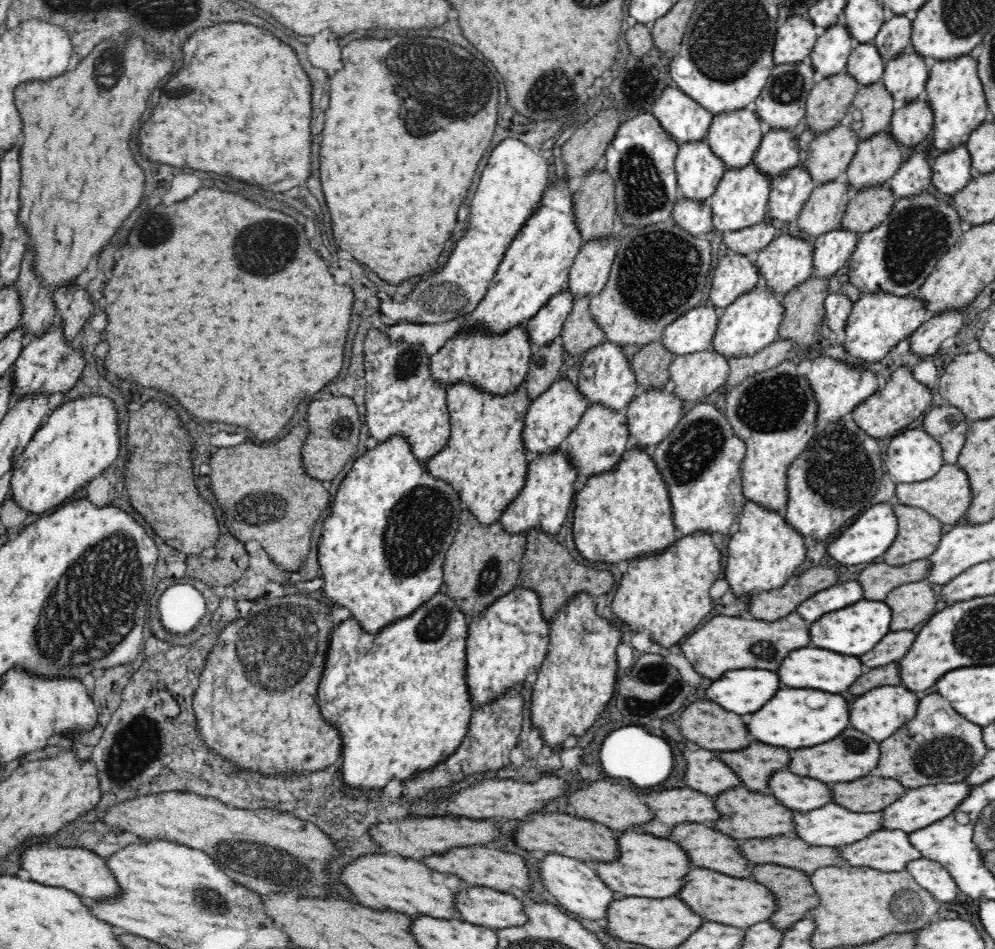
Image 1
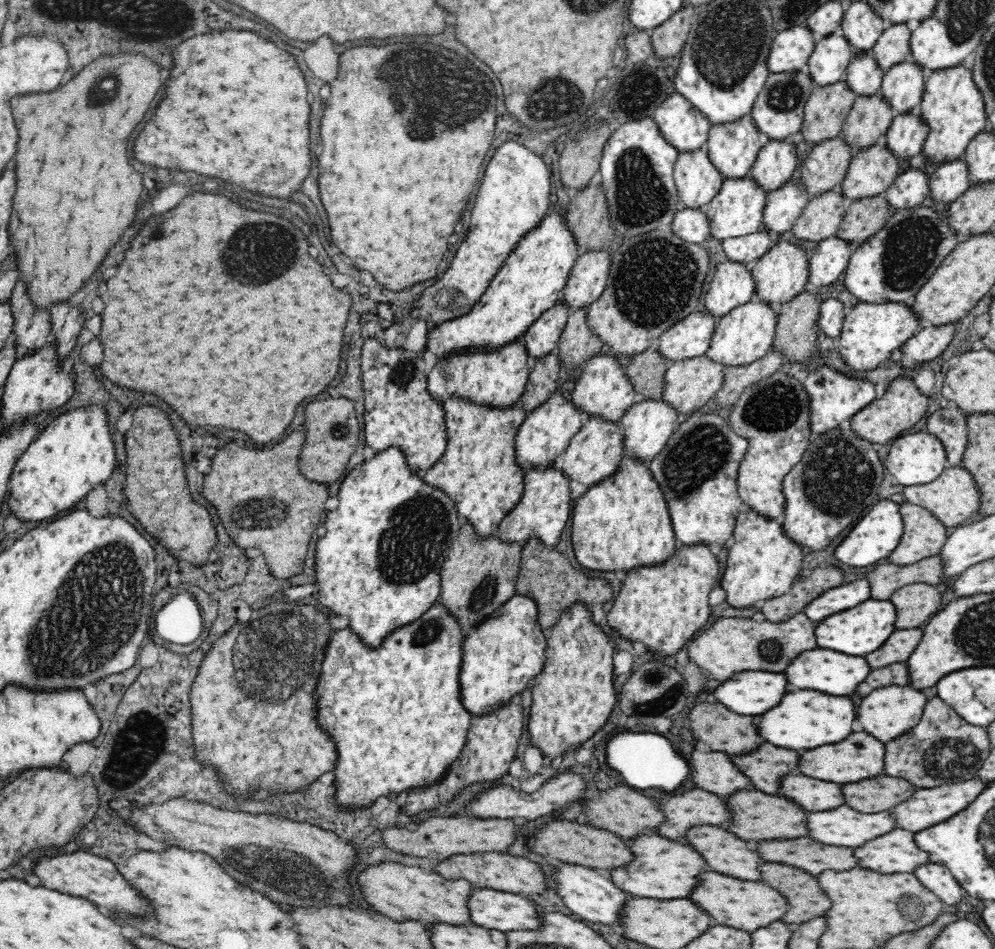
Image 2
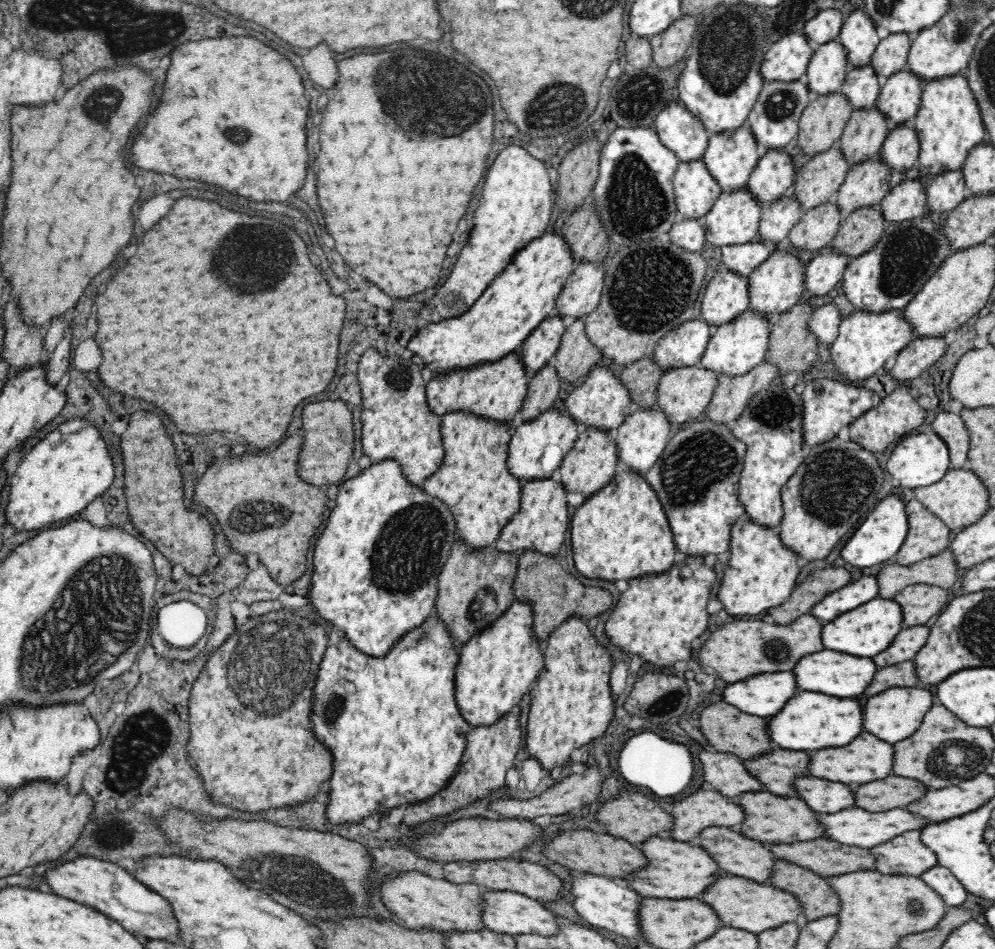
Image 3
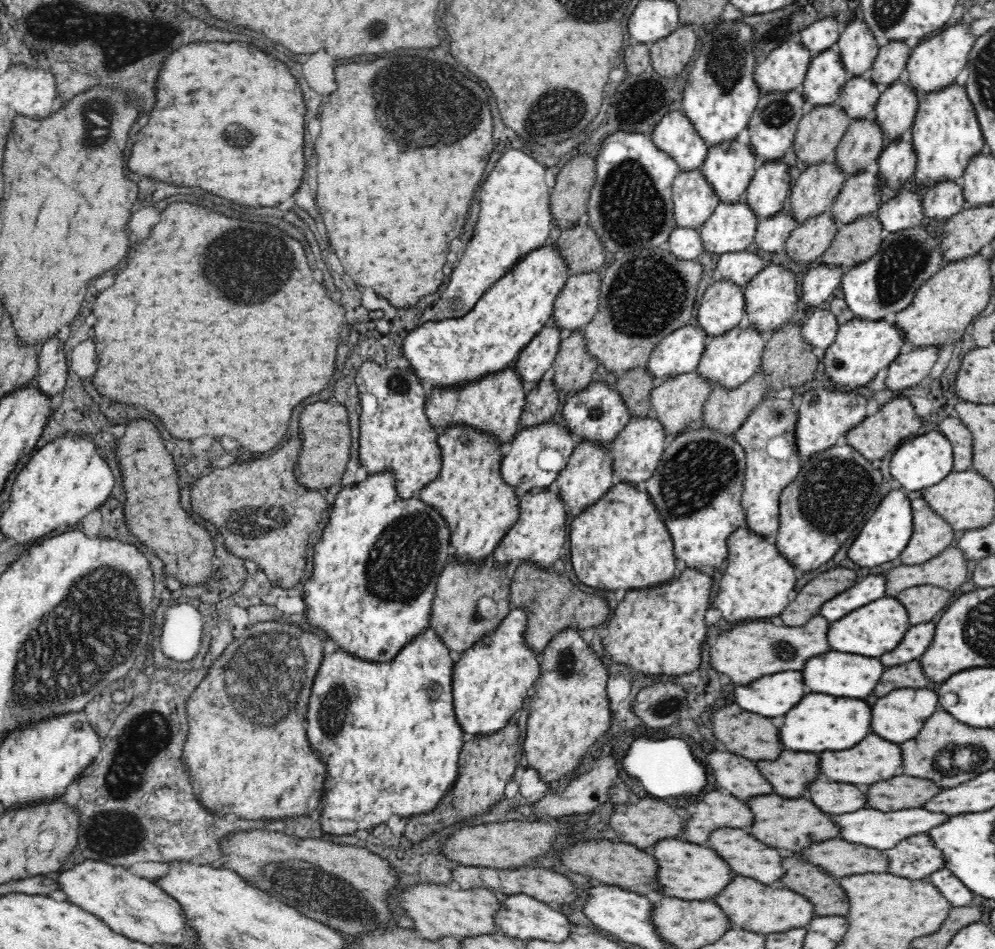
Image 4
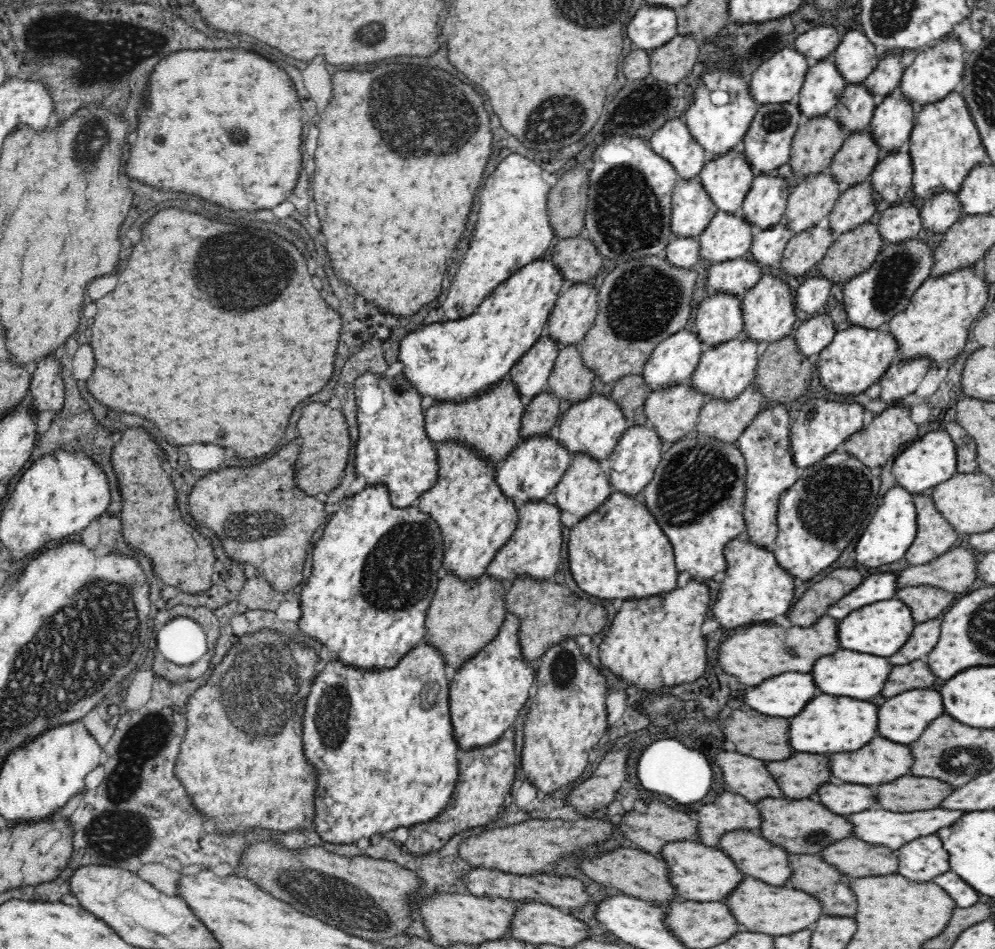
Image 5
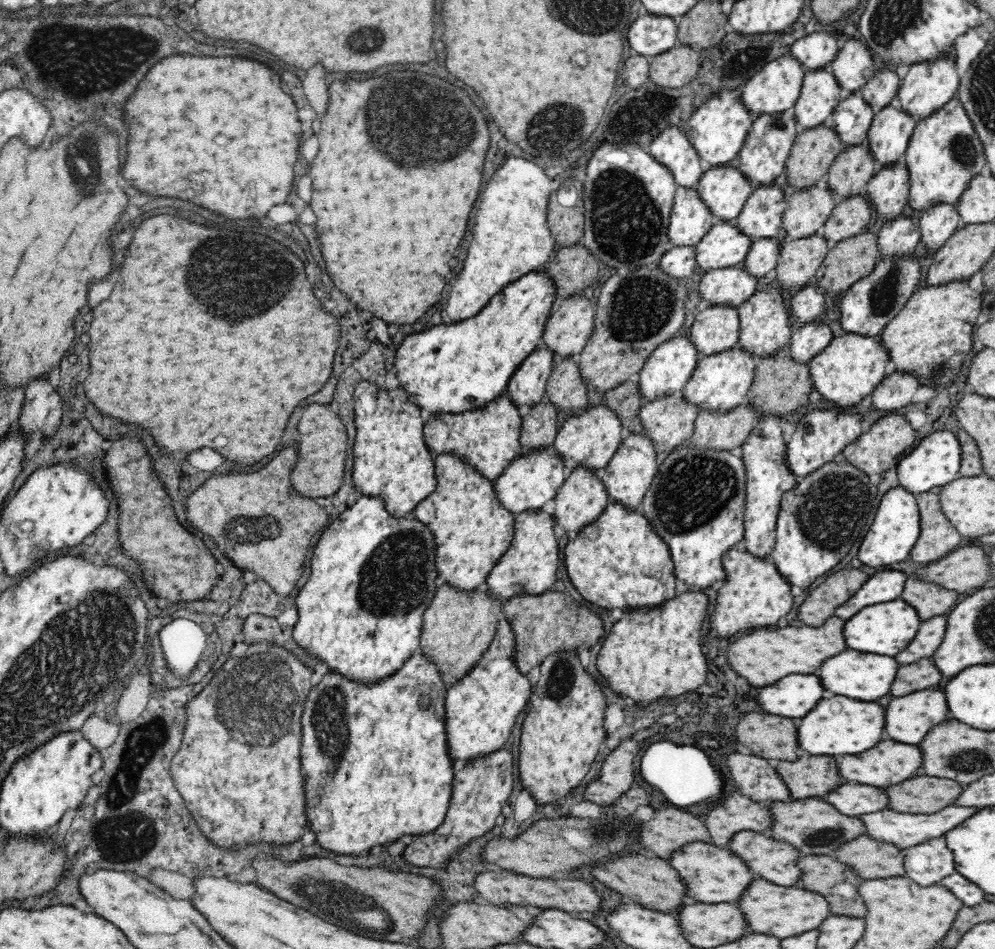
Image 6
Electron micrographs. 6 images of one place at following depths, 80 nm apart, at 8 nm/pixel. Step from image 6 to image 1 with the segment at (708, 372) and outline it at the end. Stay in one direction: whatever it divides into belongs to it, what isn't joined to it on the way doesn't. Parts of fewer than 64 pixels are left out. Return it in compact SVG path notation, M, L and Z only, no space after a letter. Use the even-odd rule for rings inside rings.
M760 282L756 288L739 296L739 299L720 312L711 350L720 353L728 360L749 357L763 351L777 339L782 314L784 314L782 299L776 297Z

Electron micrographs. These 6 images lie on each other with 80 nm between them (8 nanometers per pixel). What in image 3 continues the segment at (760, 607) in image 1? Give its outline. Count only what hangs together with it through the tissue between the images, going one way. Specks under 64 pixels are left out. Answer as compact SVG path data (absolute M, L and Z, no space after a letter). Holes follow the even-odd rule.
M829 566L816 571L794 589L786 604L770 609L767 615L772 616L777 624L792 624L828 596L828 592L836 592L853 581L850 571L843 567Z

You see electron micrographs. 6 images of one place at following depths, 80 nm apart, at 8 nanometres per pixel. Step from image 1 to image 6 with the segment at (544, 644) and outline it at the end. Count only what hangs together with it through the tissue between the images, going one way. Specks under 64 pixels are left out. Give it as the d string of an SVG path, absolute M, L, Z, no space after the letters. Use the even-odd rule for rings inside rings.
M507 620L499 622L496 635L482 658L464 680L447 688L444 702L444 729L452 766L464 768L468 763L490 756L512 744L512 728L526 708L532 690L527 676L516 667L515 637Z

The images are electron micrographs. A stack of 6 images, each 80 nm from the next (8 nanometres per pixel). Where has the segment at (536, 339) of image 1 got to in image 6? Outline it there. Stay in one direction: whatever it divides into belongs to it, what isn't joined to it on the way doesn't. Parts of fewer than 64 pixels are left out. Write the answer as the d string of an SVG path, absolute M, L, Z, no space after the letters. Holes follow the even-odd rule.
M544 345L527 356L512 375L505 392L516 408L532 408L546 402L546 385L555 363L552 351Z

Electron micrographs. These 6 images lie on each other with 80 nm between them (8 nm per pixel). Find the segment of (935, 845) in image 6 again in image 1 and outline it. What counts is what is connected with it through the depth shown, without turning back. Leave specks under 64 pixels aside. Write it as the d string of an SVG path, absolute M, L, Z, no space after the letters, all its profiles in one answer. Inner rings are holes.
M884 828L880 832L872 833L869 837L864 837L858 842L842 845L839 847L839 851L841 857L847 860L847 866L866 866L882 872L906 871L910 862L922 857L921 852L914 848L914 845L910 842L909 834L900 829L890 830Z

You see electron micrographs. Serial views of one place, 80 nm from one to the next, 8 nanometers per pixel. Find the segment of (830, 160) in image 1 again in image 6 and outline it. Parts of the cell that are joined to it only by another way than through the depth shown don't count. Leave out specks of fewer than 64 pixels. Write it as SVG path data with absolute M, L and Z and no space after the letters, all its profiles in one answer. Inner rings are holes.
M825 182L792 194L782 224L788 239L798 240L821 233L836 203Z

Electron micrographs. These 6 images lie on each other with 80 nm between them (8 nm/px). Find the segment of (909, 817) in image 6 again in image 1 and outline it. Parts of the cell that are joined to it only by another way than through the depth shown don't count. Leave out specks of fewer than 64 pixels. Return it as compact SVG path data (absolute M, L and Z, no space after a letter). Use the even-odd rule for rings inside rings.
M826 804L818 810L800 814L794 812L794 822L796 822L796 834L806 840L812 846L841 847L842 845L852 844L869 837L872 833L885 828L883 825L883 812L850 812L838 804Z

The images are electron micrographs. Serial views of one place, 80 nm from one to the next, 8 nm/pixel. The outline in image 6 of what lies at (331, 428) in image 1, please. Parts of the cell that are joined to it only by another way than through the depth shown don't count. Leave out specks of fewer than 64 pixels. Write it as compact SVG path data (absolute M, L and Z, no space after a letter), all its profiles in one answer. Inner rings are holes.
M320 404L306 406L298 424L300 452L292 471L292 486L303 497L314 499L332 496L342 484L346 468L346 428L340 418Z

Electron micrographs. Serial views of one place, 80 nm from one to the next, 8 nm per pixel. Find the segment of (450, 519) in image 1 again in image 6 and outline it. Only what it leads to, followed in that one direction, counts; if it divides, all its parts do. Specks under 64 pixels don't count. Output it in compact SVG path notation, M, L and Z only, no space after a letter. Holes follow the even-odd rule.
M360 497L349 509L339 514L333 523L327 524L323 530L320 540L314 547L311 559L310 577L300 589L299 594L294 600L296 610L298 612L298 622L293 628L293 640L302 651L306 653L307 662L324 663L328 667L330 674L339 674L345 680L354 683L362 683L364 685L376 685L382 680L388 680L390 676L394 676L396 672L400 672L403 664L416 652L420 651L420 638L423 628L423 618L426 609L432 603L433 596L439 587L436 576L436 545L432 539L432 533L428 531L428 527L418 523L414 519L413 514L408 514L401 519L390 516L386 511L384 503L380 497Z

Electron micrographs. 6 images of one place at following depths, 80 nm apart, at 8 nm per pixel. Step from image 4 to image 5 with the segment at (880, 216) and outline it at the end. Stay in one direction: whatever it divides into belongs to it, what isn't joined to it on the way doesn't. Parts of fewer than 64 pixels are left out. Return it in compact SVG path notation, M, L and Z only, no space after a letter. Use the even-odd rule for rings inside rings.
M910 199L884 211L877 225L880 237L888 245L916 239L922 230L919 210L914 208Z

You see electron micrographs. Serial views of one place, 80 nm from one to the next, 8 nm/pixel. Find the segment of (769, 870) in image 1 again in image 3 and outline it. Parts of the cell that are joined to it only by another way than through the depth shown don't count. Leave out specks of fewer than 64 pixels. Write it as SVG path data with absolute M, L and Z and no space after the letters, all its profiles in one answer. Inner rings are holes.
M776 860L774 876L770 878L773 886L792 893L803 906L802 918L816 920L820 916L832 916L841 911L841 902L832 892L826 878L812 874L808 868L800 868L786 860Z

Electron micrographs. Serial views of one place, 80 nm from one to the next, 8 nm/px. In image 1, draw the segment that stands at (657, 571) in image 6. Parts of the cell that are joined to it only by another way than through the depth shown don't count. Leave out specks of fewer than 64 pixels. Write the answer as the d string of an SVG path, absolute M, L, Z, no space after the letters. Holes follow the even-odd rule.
M629 445L612 470L588 477L584 488L575 493L573 540L582 558L590 562L617 565L623 560L628 563L632 559L659 555L672 546L677 538L668 489L651 459L650 452L640 447Z

